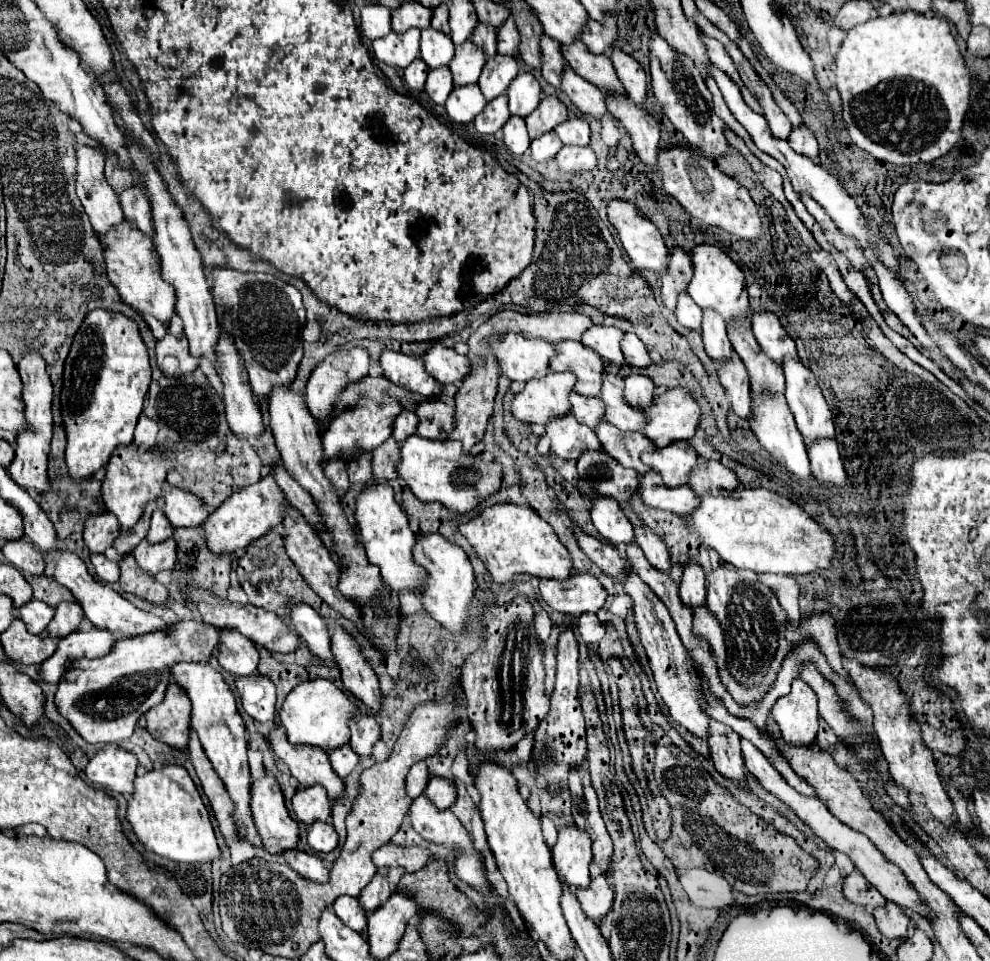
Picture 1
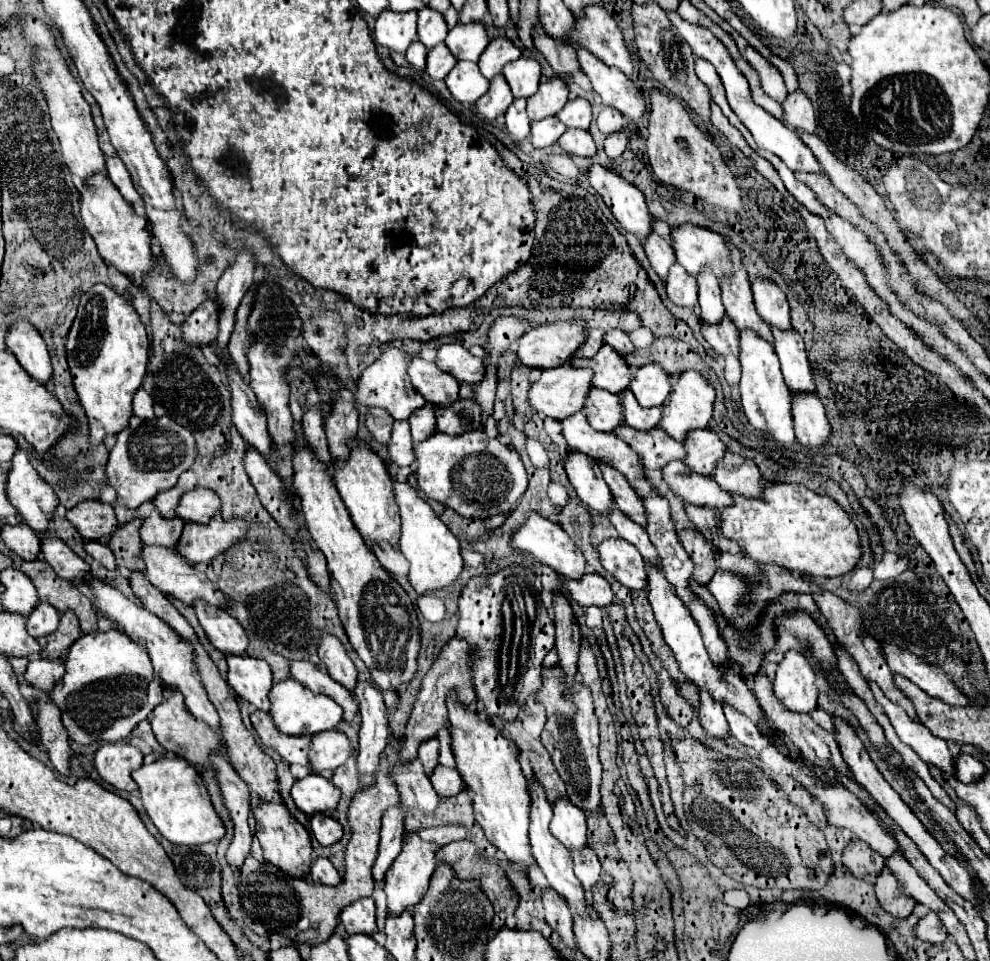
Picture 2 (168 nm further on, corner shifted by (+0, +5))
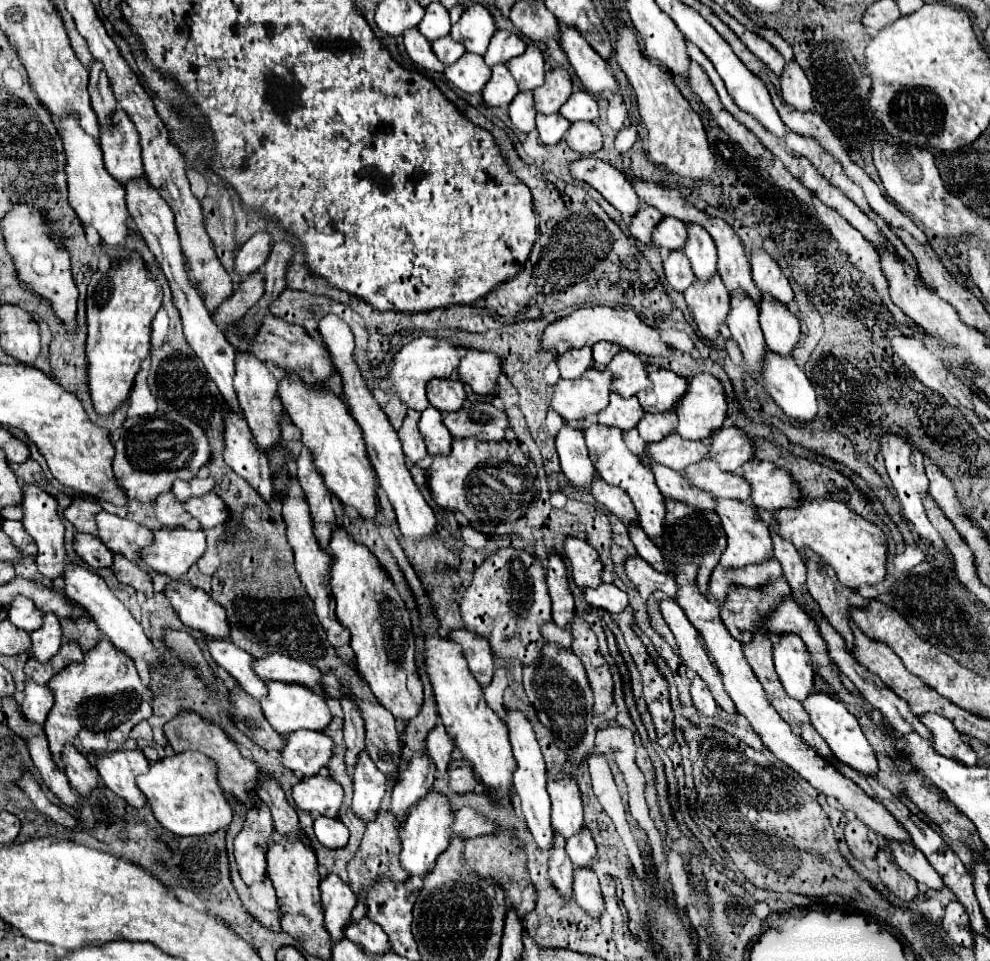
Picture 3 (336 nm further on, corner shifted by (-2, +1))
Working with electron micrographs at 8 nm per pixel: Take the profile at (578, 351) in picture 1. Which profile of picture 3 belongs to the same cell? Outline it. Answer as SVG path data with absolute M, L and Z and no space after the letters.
M622 350L612 358L612 364L606 366L612 372L612 392L630 398L634 396L640 388L648 386L648 376L646 368L642 364L642 358Z

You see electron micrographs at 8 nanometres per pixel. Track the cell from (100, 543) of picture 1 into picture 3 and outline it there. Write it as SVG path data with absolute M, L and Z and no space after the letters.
M76 498L66 510L64 516L68 522L74 524L74 528L78 532L86 532L86 534L96 534L96 514L102 510L102 506L98 502L88 502L82 498Z

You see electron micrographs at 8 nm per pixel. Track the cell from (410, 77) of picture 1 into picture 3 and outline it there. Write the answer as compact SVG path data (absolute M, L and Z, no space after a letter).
M412 28L412 32L404 34L404 46L406 46L406 52L408 52L410 60L416 62L418 66L422 66L426 70L432 70L432 72L442 72L444 70L440 60L436 60L436 54L430 48L430 42L424 40L424 36L416 28Z

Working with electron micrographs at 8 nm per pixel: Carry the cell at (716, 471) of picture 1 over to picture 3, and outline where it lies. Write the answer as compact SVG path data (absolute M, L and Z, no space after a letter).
M760 462L760 464L744 464L742 474L750 488L752 488L752 500L760 510L778 510L796 506L800 492L796 488L796 482L778 466L772 462Z

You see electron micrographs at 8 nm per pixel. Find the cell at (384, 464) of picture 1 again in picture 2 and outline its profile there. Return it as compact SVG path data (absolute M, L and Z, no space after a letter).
M408 420L394 422L388 456L396 466L410 466L414 462L414 440L410 436L410 424Z

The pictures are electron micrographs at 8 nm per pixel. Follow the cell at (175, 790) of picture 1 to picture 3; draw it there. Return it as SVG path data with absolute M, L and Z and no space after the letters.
M182 752L182 754L168 756L164 760L158 760L156 764L150 766L150 770L146 774L136 778L136 784L148 798L148 804L150 804L156 820L176 836L204 836L204 834L212 834L218 830L226 830L232 822L232 808L230 808L228 800L224 798L222 788L218 786L216 766L212 764L212 760L208 760L208 756L204 756L200 752Z

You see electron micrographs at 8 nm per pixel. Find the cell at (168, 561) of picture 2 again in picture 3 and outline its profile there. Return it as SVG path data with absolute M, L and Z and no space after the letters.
M100 512L100 516L96 516L96 524L98 524L98 538L112 552L118 552L126 556L130 562L146 568L142 560L142 550L150 546L154 540L152 530L136 524L134 520L126 520L108 512Z

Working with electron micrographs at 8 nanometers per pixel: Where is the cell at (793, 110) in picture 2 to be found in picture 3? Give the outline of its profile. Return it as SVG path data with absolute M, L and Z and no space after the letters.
M796 62L786 64L782 78L780 78L780 84L782 84L782 96L784 96L786 104L790 104L792 108L796 108L800 112L812 112L814 110L810 82Z

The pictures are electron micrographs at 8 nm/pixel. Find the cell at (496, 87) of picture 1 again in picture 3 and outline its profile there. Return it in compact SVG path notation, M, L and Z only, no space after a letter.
M498 30L488 46L488 52L484 54L484 62L488 68L494 68L496 64L506 64L512 58L524 54L526 44L514 34L506 30Z

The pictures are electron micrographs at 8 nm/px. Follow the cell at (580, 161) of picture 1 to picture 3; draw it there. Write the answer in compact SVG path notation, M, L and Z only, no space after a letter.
M572 124L564 134L564 142L582 156L592 156L602 148L602 134L594 124Z

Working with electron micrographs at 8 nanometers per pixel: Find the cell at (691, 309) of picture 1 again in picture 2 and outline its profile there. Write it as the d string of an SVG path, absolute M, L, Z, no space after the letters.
M678 262L668 272L666 292L668 292L668 298L674 304L690 306L690 308L696 308L698 306L698 286L696 286L696 278L690 276Z

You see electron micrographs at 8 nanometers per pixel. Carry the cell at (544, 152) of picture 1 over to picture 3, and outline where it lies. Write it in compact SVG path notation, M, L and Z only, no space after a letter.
M538 114L536 116L536 128L540 134L540 142L550 146L550 144L558 144L562 140L562 136L570 128L570 124L560 114L552 114L552 116Z

